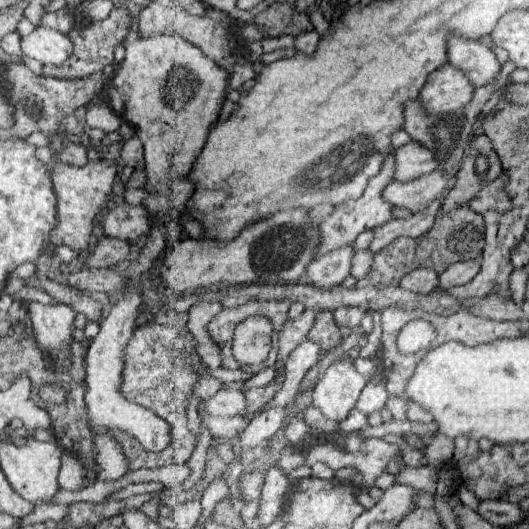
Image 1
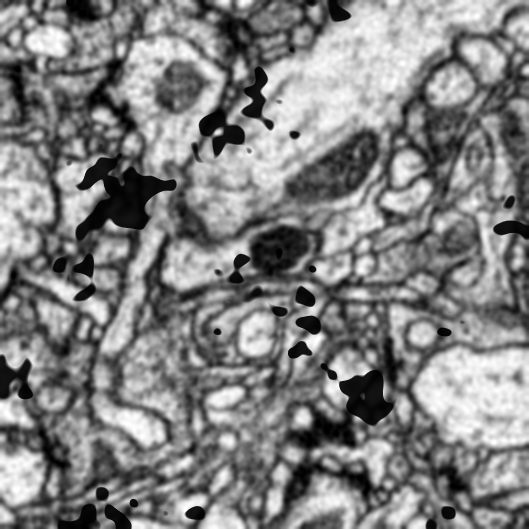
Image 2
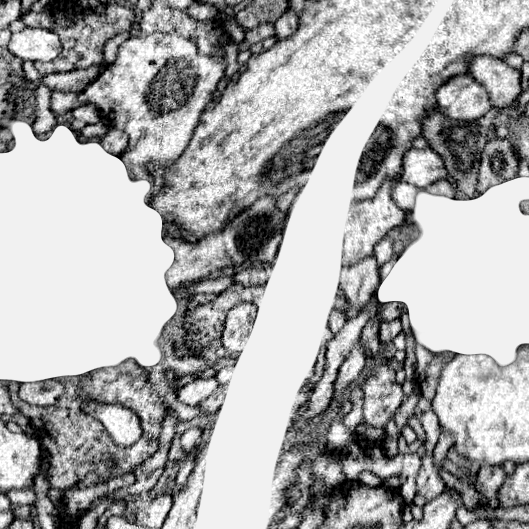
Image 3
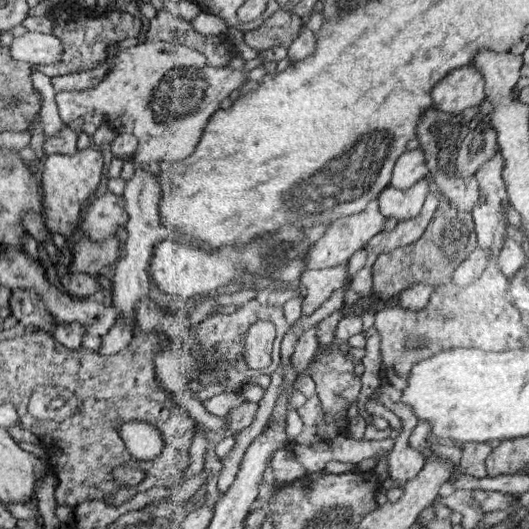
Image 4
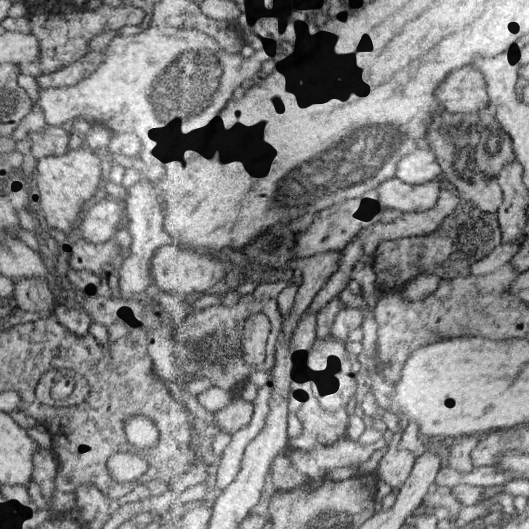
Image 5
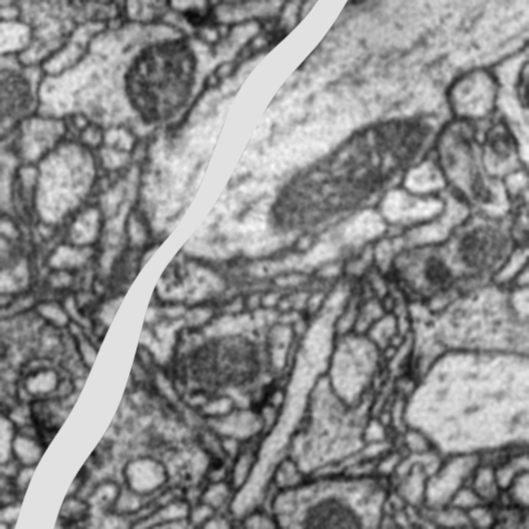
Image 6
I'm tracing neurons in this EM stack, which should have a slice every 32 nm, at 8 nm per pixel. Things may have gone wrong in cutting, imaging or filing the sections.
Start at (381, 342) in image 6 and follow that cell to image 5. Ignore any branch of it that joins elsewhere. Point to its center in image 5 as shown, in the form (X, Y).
(349, 319)

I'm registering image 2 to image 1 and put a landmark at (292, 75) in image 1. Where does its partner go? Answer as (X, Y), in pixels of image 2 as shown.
(290, 73)

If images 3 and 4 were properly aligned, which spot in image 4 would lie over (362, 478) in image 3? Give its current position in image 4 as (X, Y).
(326, 468)

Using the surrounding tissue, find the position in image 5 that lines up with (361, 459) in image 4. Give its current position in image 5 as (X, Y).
(358, 465)

